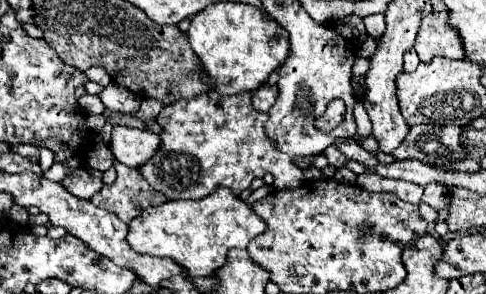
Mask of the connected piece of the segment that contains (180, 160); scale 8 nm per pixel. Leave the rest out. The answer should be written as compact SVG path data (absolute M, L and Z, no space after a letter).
M210 90L198 98L164 106L156 118L162 126L158 134L162 144L154 158L138 168L142 178L156 192L166 194L168 200L204 198L222 184L238 196L254 178L262 178L268 172L276 178L278 190L300 186L304 180L300 166L268 138L264 130L268 114L254 110L250 98L252 92L220 96Z

